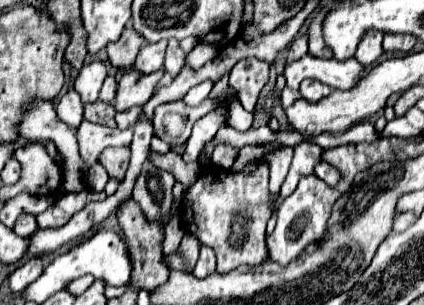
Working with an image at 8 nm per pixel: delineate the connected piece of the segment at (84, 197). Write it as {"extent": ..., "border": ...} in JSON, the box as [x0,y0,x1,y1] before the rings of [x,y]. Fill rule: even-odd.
{"extent":[37,189,105,229],"border":[[[83,189],[81,193],[67,193],[59,201],[55,201],[45,213],[37,215],[37,227],[39,229],[63,227],[87,203],[99,201],[99,199],[105,199],[105,193],[89,193],[89,189]]]}

